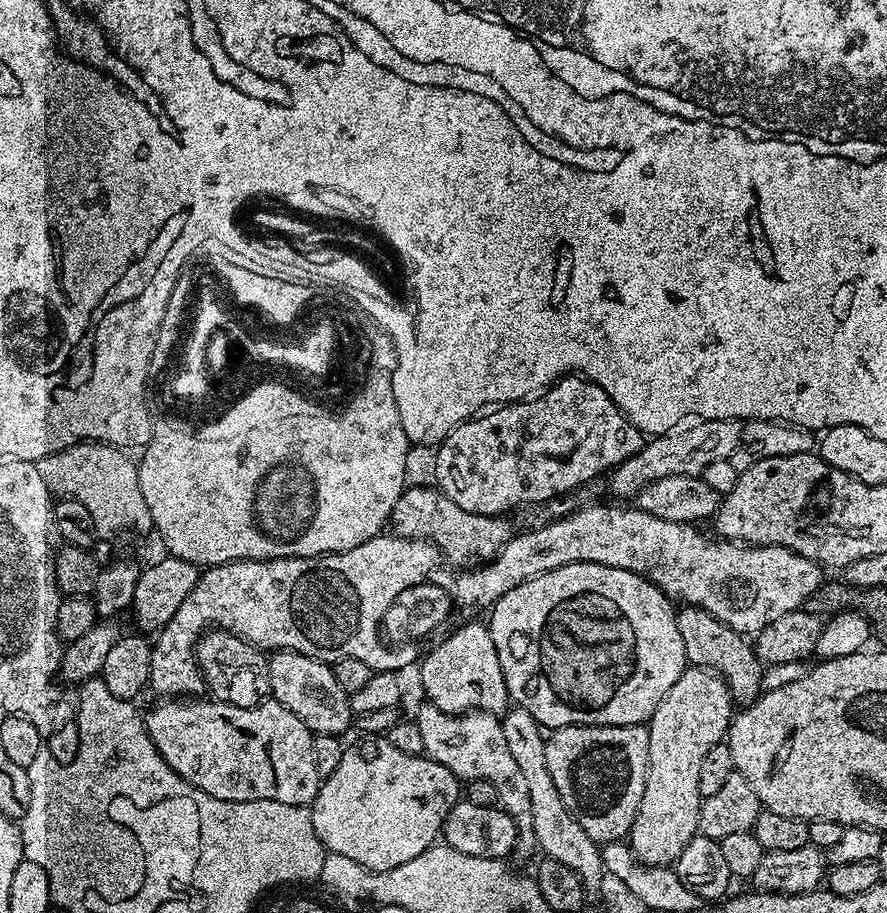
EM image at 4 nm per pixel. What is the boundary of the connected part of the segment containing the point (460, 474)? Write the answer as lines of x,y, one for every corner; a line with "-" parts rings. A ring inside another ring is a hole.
568,374
551,385
541,398
529,398
485,411
465,420
439,445
436,480
441,492
470,514
499,516
519,504
544,504
579,484
635,456
642,447
642,434
593,380

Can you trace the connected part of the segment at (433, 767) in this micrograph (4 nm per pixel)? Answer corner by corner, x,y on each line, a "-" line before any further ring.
386,738
362,739
364,740
358,741
357,744
349,743
342,754
342,762
338,762
338,770
334,770
334,774
323,777
321,786
316,792
316,798
310,805
312,825
328,852
342,854
345,858
351,858
354,862
358,862
375,872
385,872
394,866
402,866
402,862
410,862
410,858
418,858
418,854
422,854
427,848
437,843
448,812
453,804
461,799
462,784
454,773
446,770
446,766
442,766
436,760
429,760
427,755
411,756
410,754
402,754
402,750
397,750
396,747
390,746
390,742

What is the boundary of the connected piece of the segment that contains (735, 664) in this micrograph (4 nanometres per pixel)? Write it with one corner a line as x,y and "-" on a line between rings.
681,607
676,612
676,621
682,634
689,665
718,674
720,680
728,688
733,705
749,706
760,699
762,695
760,683
764,680
765,669
756,657
753,645
749,641
747,644
744,641
747,639
741,633
726,626
722,621
715,620
701,608

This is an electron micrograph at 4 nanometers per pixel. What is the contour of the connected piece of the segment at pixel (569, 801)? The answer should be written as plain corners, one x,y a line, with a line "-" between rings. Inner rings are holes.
572,724
547,737
546,770
554,780
564,809
598,846
620,842
632,831
648,773
648,730
638,724
609,728

